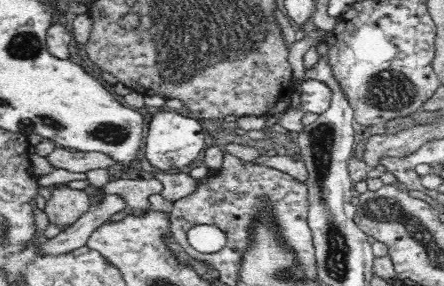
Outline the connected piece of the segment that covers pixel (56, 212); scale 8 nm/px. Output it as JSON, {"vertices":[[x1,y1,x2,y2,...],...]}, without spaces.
{"vertices":[[64,185,62,188,56,189,52,193,52,198,47,200,44,212,48,217,48,224,58,226,60,231,66,230,68,226,72,225,81,215,88,211,90,203,91,199,82,190,72,189]]}

